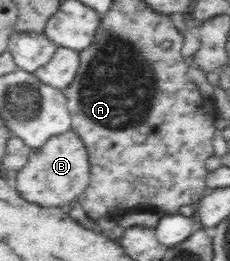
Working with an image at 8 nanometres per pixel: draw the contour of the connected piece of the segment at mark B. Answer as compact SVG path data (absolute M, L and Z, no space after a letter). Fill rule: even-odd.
M74 131L55 135L37 149L32 149L26 165L16 174L16 187L24 199L42 207L65 207L76 200L90 183L91 165L87 147Z

